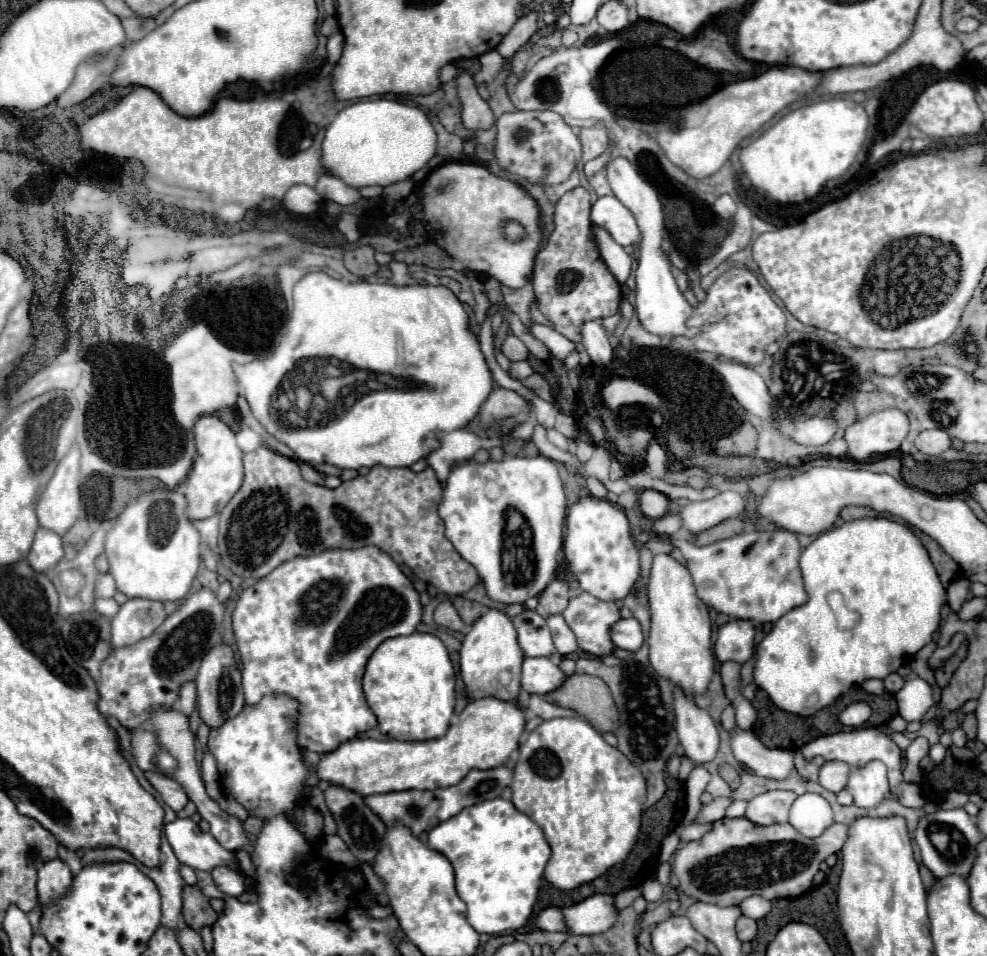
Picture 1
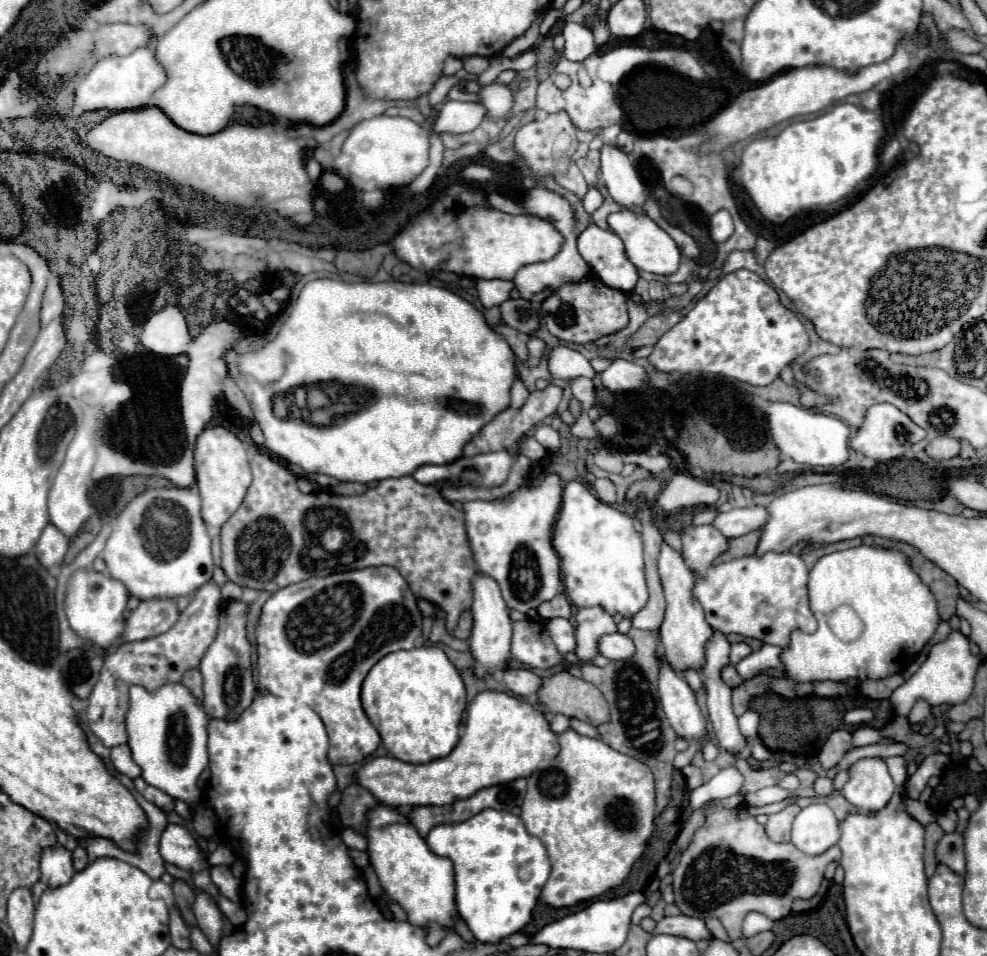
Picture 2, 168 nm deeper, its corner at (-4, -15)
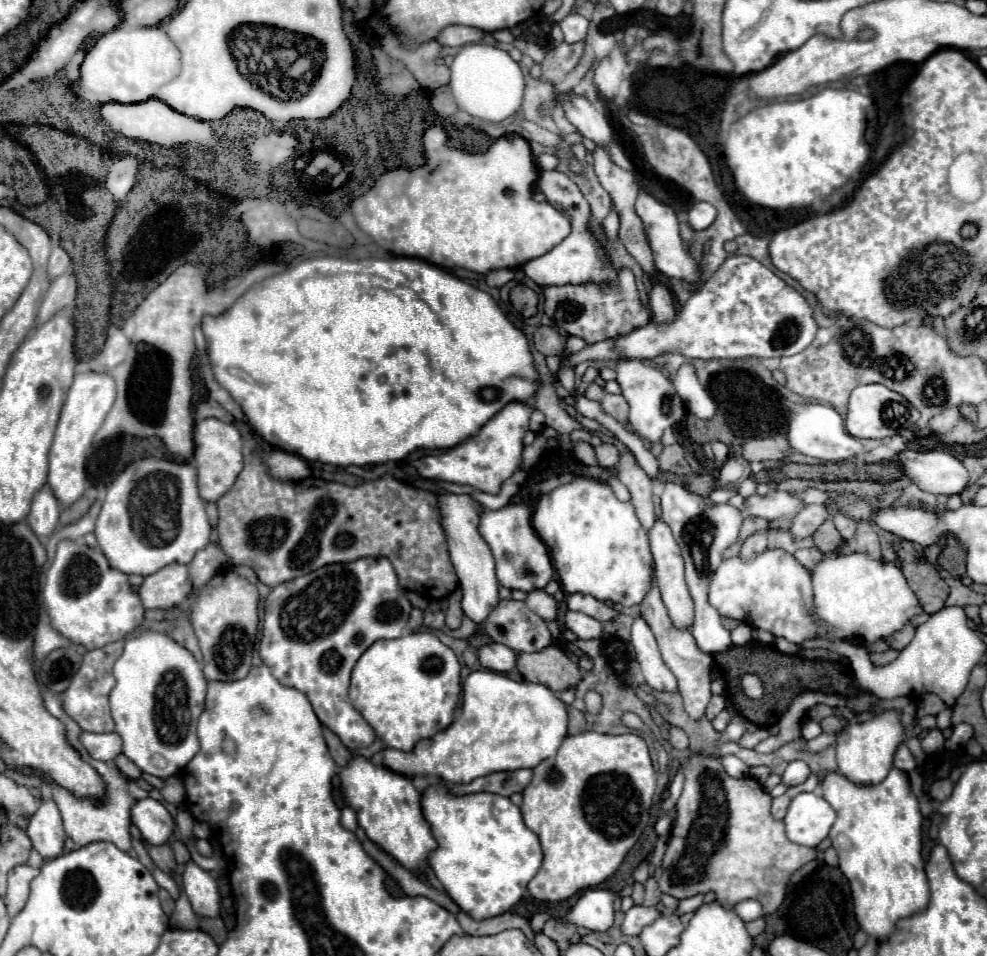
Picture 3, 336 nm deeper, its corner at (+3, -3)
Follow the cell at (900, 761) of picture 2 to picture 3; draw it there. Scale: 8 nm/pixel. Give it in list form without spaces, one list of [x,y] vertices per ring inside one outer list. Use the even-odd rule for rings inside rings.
[[[902,743],[902,745],[898,747],[898,751],[896,751],[896,755],[894,755],[894,767],[900,769],[900,771],[906,771],[906,773],[910,773],[910,771],[916,767],[916,761],[914,761],[912,753],[908,751],[906,743]]]

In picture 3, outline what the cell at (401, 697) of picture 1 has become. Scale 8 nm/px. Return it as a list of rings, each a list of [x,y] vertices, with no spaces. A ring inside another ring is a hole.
[[[416,631],[368,647],[352,671],[350,701],[386,747],[412,751],[420,739],[450,727],[460,699],[460,663],[436,635]]]

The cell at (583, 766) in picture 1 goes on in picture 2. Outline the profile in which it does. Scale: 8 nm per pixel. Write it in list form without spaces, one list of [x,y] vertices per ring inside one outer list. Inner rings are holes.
[[[573,729],[559,735],[559,745],[559,755],[527,779],[527,795],[521,805],[521,819],[527,831],[541,839],[551,859],[551,875],[541,891],[541,899],[557,909],[595,899],[621,885],[635,859],[645,851],[655,819],[653,773],[645,763],[611,749],[601,739],[579,735]]]

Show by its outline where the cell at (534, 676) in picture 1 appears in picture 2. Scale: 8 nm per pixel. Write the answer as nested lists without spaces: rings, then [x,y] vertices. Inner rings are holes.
[[[505,669],[501,673],[501,679],[507,685],[507,689],[517,697],[533,695],[539,689],[539,683],[543,683],[543,679],[531,669]]]

